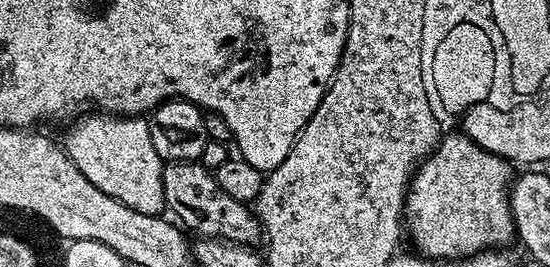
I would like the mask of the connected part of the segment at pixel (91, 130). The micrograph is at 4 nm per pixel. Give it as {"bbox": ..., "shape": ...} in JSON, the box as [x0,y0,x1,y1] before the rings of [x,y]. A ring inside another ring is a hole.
{"bbox":[64,115,166,215],"shape":[[[94,115],[86,117],[64,140],[64,148],[80,167],[80,175],[112,195],[120,203],[144,215],[161,214],[166,209],[162,186],[163,160],[152,143],[150,122],[142,115]]]}

